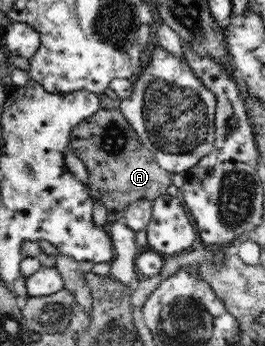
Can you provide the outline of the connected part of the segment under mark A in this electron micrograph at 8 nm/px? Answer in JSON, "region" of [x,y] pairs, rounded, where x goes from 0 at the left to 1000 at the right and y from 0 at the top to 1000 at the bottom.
{"region":[[[442,309],[381,312],[366,327],[325,338],[268,376],[260,402],[272,442],[306,460],[336,500],[340,566],[381,575],[389,564],[389,581],[411,604],[411,642],[434,645],[464,633],[464,604],[483,598],[479,587],[506,587],[532,572],[592,575],[611,561],[630,561],[634,540],[649,535],[653,506],[600,483],[581,451],[536,419],[517,382]]]}

